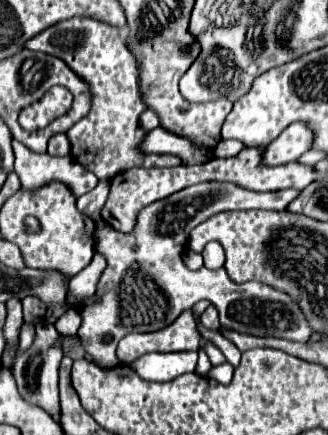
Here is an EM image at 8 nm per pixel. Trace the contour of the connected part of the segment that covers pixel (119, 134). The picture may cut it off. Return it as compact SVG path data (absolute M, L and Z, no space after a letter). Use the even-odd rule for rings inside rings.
M74 16L62 20L46 30L42 30L34 40L26 42L28 50L38 50L52 54L68 64L80 80L90 88L92 106L90 112L76 122L68 132L72 158L82 164L86 170L94 172L100 180L110 180L120 172L126 172L132 166L180 166L182 160L170 154L144 154L140 144L146 136L146 130L140 128L140 114L146 110L138 84L138 62L126 46L126 38L120 28L104 24L94 18Z

